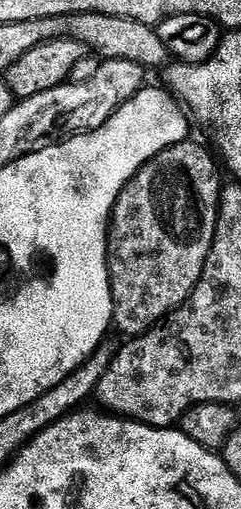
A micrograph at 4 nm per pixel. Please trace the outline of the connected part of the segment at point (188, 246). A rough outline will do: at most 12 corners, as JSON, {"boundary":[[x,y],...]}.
{"boundary":[[193,139],[125,185],[109,227],[113,325],[189,300],[223,188]]}

